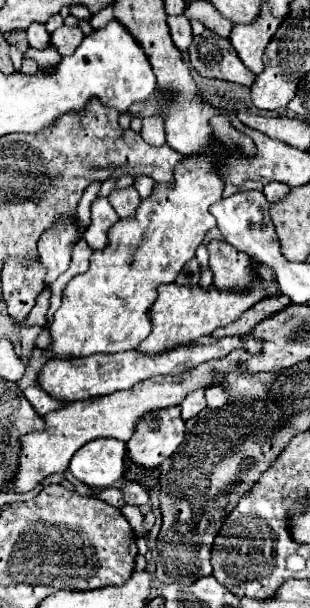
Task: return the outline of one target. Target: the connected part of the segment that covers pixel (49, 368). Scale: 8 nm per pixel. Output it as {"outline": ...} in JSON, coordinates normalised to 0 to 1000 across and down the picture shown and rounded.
{"outline":[[[652,553],[632,559],[632,566],[600,566],[594,572],[555,572],[555,579],[523,579],[516,586],[477,586],[439,576],[413,579],[381,579],[381,582],[310,582],[284,589],[232,589],[232,592],[155,592],[123,618],[129,638],[148,641],[161,651],[200,658],[200,661],[252,661],[303,651],[335,651],[361,648],[381,641],[413,641],[439,628],[477,625],[510,615],[581,615],[632,605],[652,595],[671,592],[703,592],[735,586],[748,576],[794,576],[806,582],[839,582],[845,579],[845,559],[826,553],[735,553],[735,556],[684,556],[684,553]]]}

